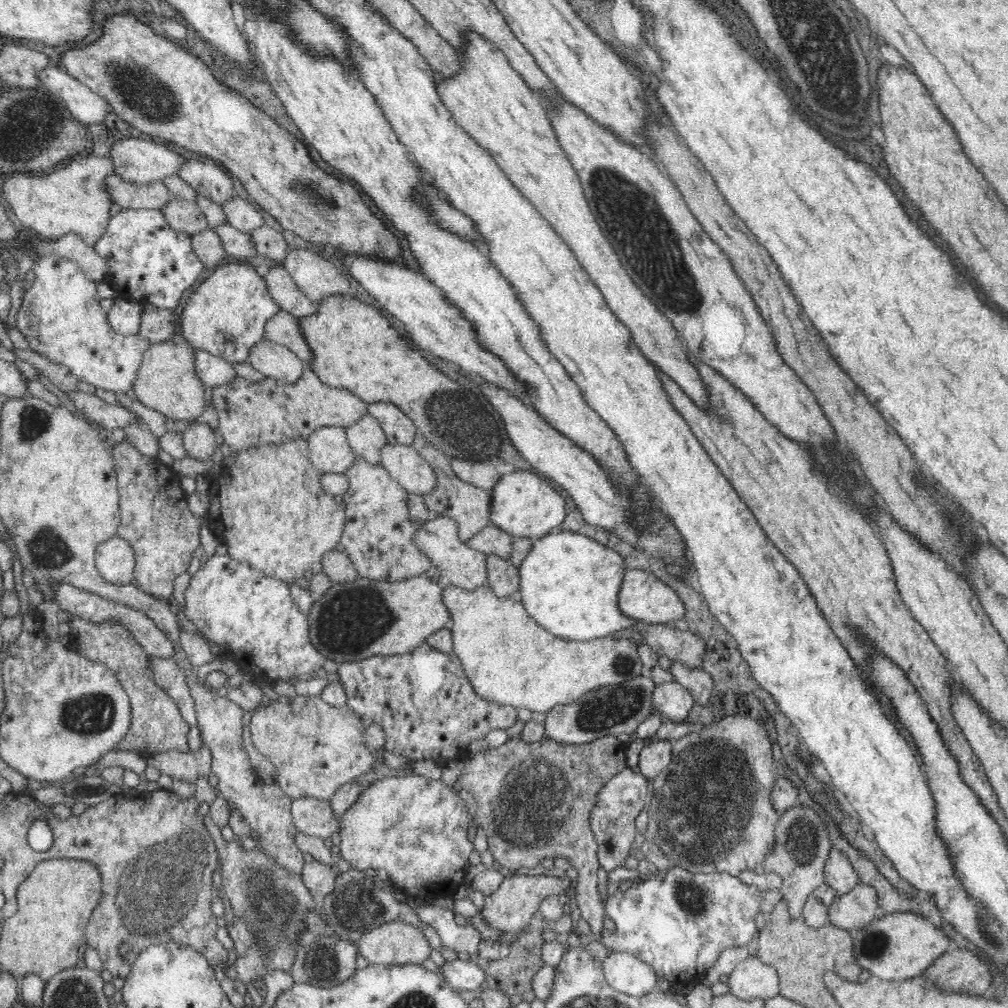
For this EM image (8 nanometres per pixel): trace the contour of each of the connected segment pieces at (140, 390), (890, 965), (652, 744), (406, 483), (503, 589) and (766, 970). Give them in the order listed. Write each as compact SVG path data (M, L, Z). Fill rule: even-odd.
M182 339L179 343L162 341L153 343L145 350L136 378L133 380L133 391L136 398L158 412L180 420L186 424L196 420L207 407L204 405L205 384L199 379L194 366L194 348Z
M912 909L898 910L896 913L887 913L879 919L873 920L864 928L851 932L853 939L853 955L862 969L868 970L874 977L885 981L904 981L923 974L923 972L954 946L950 946L948 937L941 928L932 924L921 912L912 912Z
M646 741L645 747L639 753L637 766L640 768L640 774L653 780L670 764L672 755L672 741Z
M386 444L380 449L381 465L390 473L390 476L408 493L423 495L433 491L438 480L433 467L426 462L413 445Z
M488 555L486 571L488 571L487 585L499 598L517 596L520 592L518 568L510 564L508 559Z
M749 956L735 966L727 982L729 992L738 998L769 999L779 995L779 976L773 966L764 964L757 956Z

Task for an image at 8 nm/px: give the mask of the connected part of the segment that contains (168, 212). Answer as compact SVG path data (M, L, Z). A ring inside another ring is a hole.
M172 198L160 211L168 226L178 232L193 235L210 228L205 214L195 202Z

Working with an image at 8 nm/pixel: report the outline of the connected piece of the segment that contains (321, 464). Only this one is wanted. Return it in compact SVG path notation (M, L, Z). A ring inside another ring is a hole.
M342 427L318 428L309 434L306 441L308 457L314 468L322 473L345 474L357 458Z

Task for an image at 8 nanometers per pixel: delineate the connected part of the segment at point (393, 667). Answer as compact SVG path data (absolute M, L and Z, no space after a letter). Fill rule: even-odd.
M426 642L406 654L378 655L362 661L343 663L338 668L338 677L347 696L345 707L352 709L358 716L369 716L372 724L384 729L384 749L414 761L430 759L446 762L458 756L468 744L482 740L494 728L494 716L496 728L506 728L518 721L516 708L491 703L474 692L460 660L453 652L445 654Z

